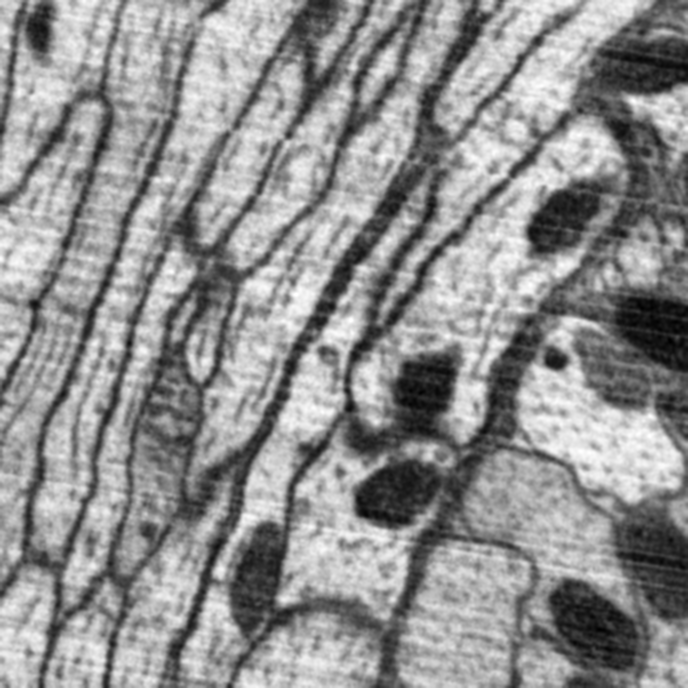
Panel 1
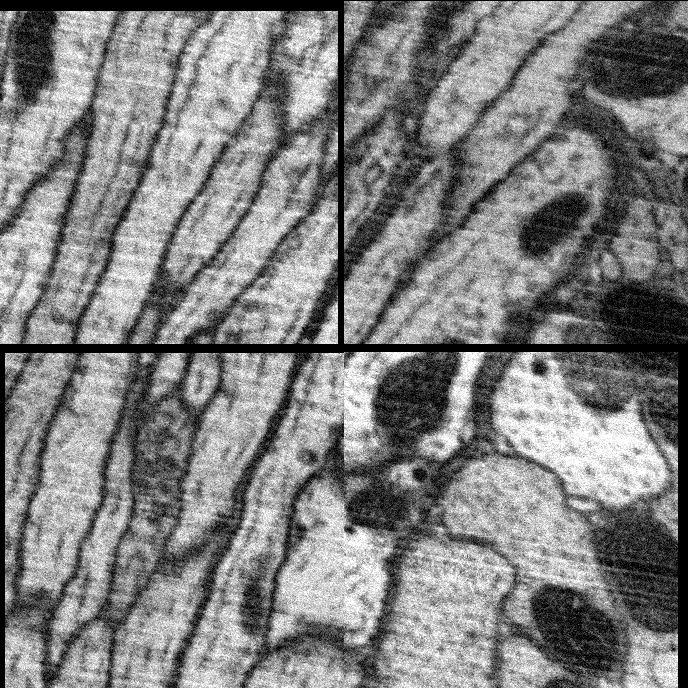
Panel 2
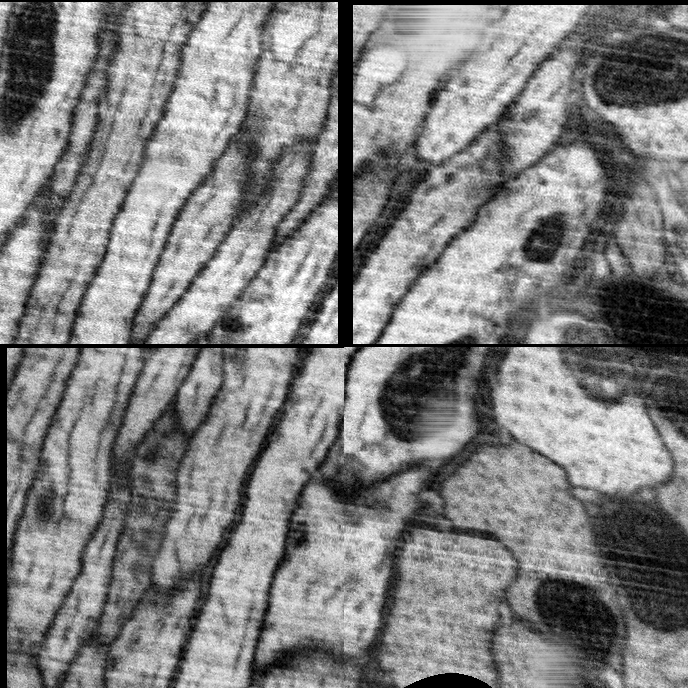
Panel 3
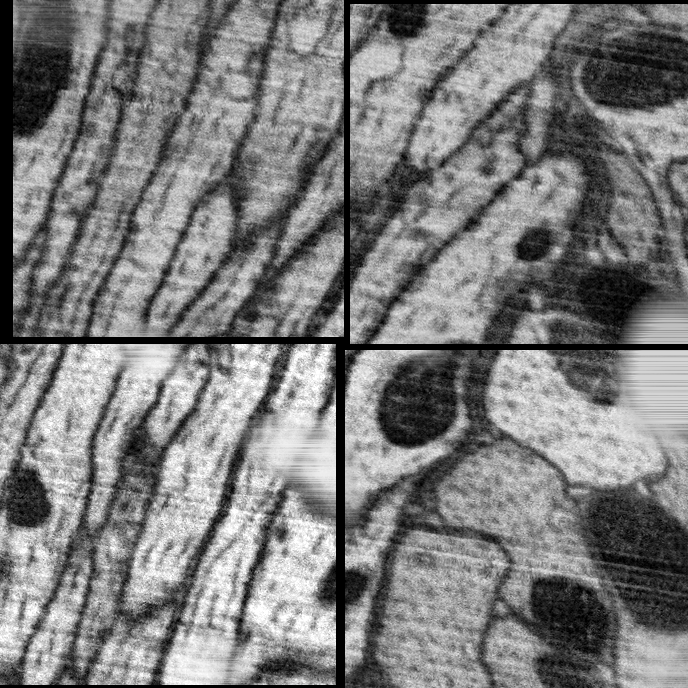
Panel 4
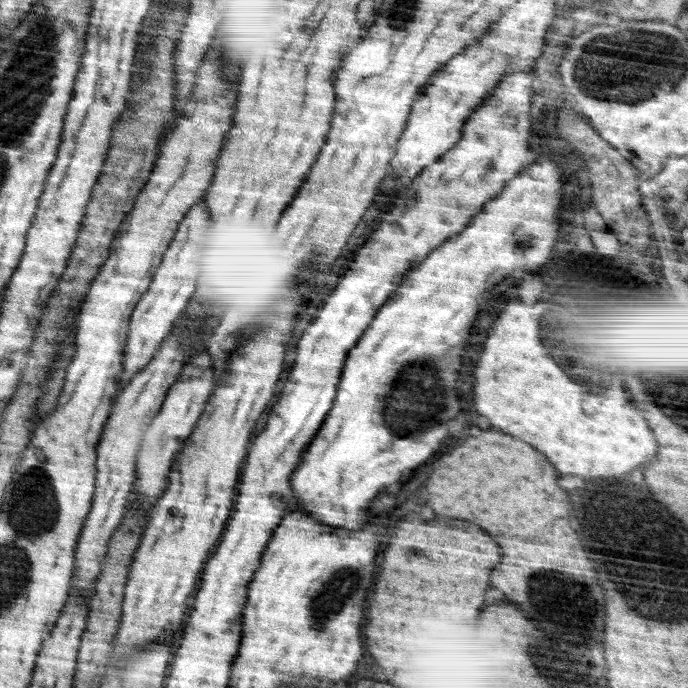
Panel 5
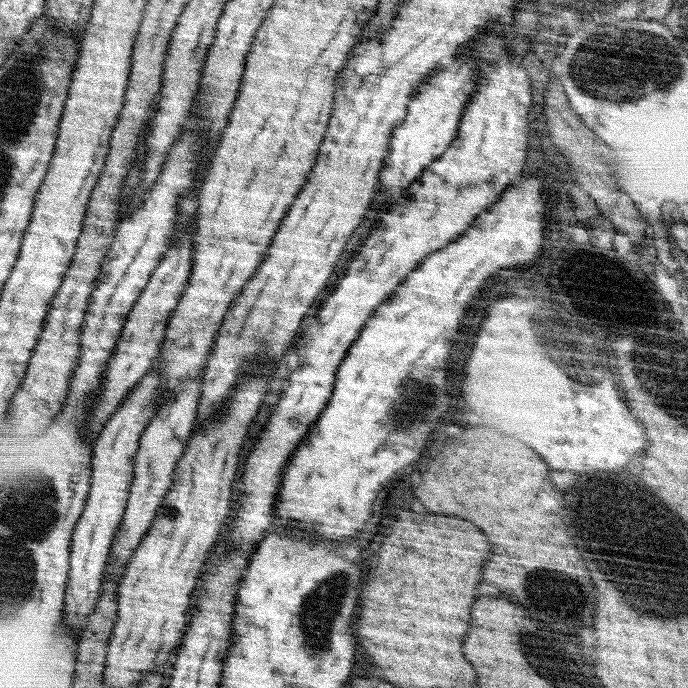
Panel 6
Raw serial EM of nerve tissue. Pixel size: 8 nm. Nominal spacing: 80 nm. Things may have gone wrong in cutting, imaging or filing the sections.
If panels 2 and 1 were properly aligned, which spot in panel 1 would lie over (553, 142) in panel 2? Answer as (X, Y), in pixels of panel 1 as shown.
(554, 141)

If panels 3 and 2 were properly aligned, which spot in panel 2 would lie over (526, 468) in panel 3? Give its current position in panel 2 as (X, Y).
(516, 473)

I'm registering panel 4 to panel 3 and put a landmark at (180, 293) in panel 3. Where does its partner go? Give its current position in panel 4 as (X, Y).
(198, 283)

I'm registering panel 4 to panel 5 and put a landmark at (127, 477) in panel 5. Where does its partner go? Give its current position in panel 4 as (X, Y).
(119, 473)

